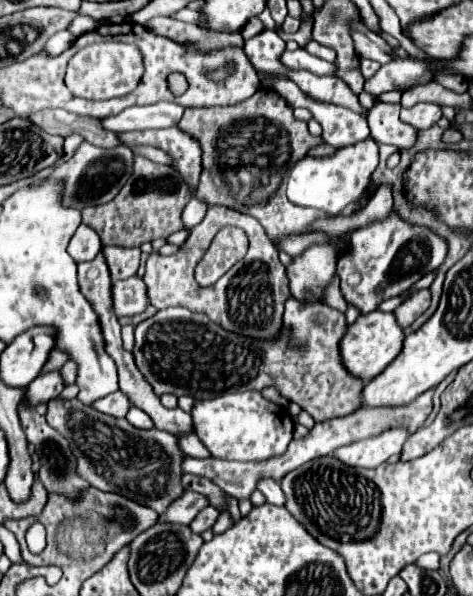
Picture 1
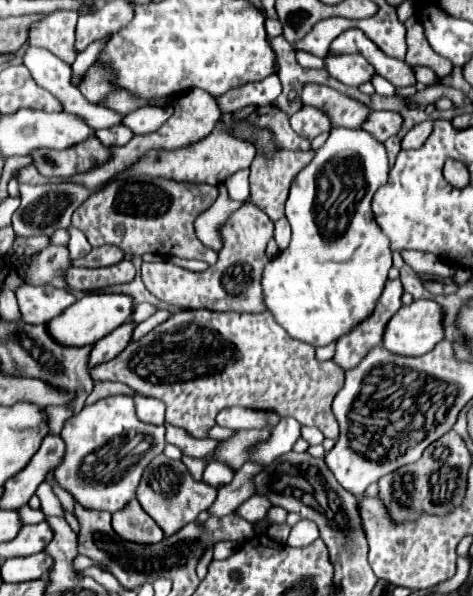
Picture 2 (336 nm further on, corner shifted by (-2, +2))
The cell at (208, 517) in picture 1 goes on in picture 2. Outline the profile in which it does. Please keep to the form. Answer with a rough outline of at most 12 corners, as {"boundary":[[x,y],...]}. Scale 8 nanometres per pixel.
{"boundary":[[254,496],[236,510],[254,524],[266,516],[268,498]]}

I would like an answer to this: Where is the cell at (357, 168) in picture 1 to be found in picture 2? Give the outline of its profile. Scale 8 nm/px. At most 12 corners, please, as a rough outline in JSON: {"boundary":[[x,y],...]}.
{"boundary":[[332,128],[262,276],[288,336],[368,318],[392,266],[372,214],[388,152]]}

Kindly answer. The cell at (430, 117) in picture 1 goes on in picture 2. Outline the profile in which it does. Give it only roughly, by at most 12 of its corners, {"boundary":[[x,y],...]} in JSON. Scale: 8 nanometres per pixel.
{"boundary":[[372,112],[362,128],[386,142],[398,134],[404,118],[398,112]]}

